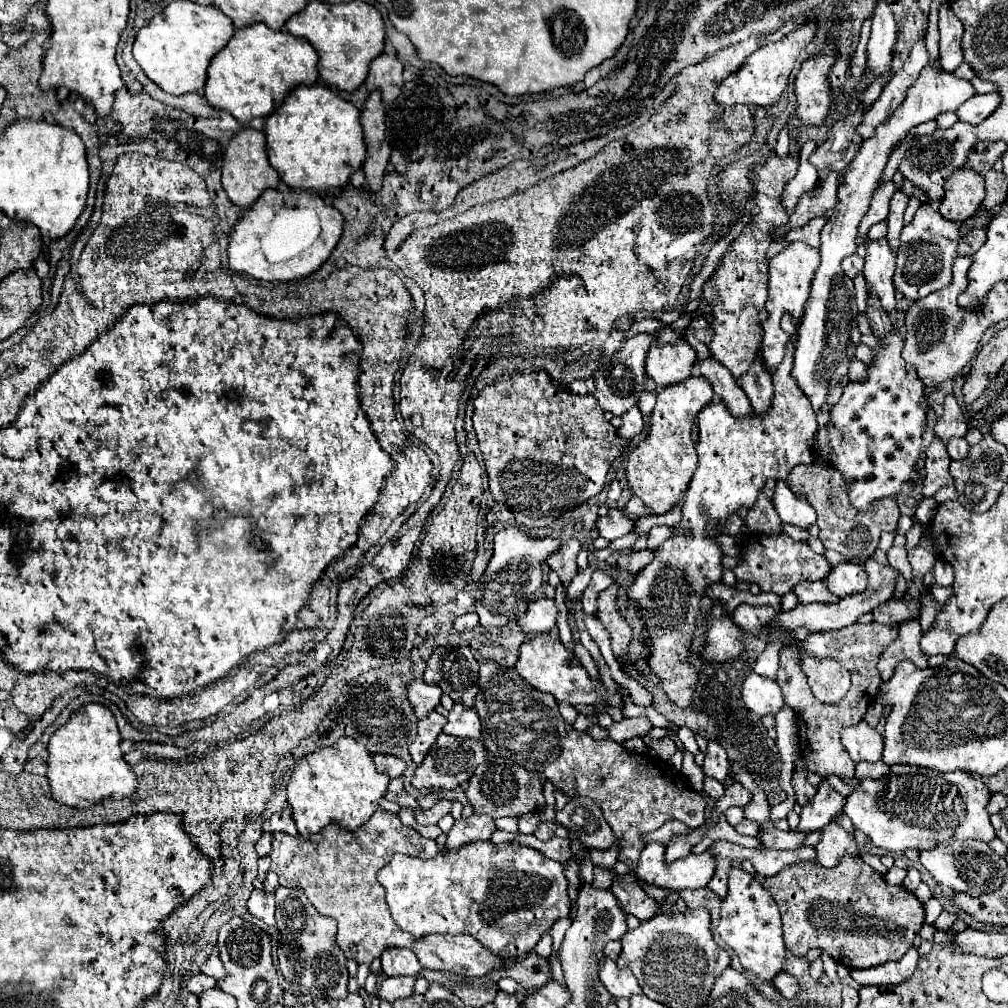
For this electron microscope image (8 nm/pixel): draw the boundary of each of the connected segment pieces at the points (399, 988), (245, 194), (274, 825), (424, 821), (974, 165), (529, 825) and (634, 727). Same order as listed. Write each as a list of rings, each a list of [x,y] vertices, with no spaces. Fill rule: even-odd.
[[[386,977],[378,987],[378,999],[394,1003],[400,997],[408,997],[414,993],[416,977]]]
[[[252,127],[240,129],[238,133],[234,133],[234,137],[230,139],[226,153],[224,153],[224,163],[222,163],[222,187],[228,193],[230,201],[234,205],[238,205],[240,209],[250,207],[258,195],[268,189],[268,187],[276,187],[278,185],[280,175],[272,169],[272,165],[268,163],[266,157],[266,137],[262,131],[256,131]]]
[[[282,809],[282,811],[274,813],[270,819],[266,819],[266,821],[262,823],[262,831],[266,831],[266,833],[284,831],[284,833],[290,833],[290,835],[298,835],[290,809]]]
[[[440,799],[434,807],[430,809],[416,809],[416,821],[420,825],[434,825],[438,823],[446,813],[450,813],[450,801],[448,799]]]
[[[982,141],[982,143],[974,145],[966,165],[978,173],[986,173],[1004,151],[1006,151],[1004,141]]]
[[[528,813],[526,817],[520,817],[520,819],[518,819],[518,831],[530,835],[530,833],[534,833],[534,829],[536,829],[538,823],[540,823],[538,813]]]
[[[638,717],[638,719],[624,719],[620,723],[612,723],[610,727],[606,727],[608,731],[608,737],[622,743],[626,739],[632,739],[632,737],[638,737],[642,733],[646,733],[648,729],[652,729],[650,721],[644,719],[644,717]]]

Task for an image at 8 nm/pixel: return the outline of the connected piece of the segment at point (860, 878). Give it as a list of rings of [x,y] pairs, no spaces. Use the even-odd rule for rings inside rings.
[[[850,853],[832,869],[816,861],[788,865],[762,885],[780,909],[784,943],[796,957],[818,947],[850,969],[884,965],[904,957],[924,923],[924,907],[910,891],[888,885],[878,871]]]

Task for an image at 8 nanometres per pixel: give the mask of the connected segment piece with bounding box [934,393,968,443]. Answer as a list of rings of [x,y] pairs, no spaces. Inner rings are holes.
[[[948,393],[946,399],[944,399],[944,405],[942,405],[942,417],[938,419],[936,423],[936,437],[940,437],[944,443],[950,439],[950,437],[962,437],[968,429],[968,423],[964,419],[964,413],[954,397],[954,393]]]

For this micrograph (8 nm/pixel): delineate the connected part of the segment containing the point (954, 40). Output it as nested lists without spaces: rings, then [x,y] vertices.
[[[944,3],[940,5],[940,63],[944,71],[952,73],[964,59],[960,49],[960,39],[964,33],[964,27],[956,13]]]

